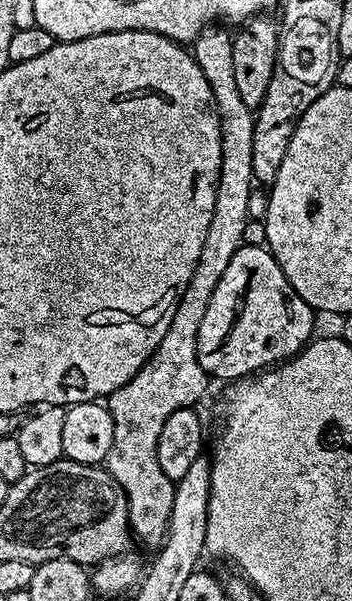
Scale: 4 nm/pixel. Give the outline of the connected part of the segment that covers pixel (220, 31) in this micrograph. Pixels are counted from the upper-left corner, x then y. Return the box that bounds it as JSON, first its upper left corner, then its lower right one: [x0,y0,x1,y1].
[106,26,256,550]

